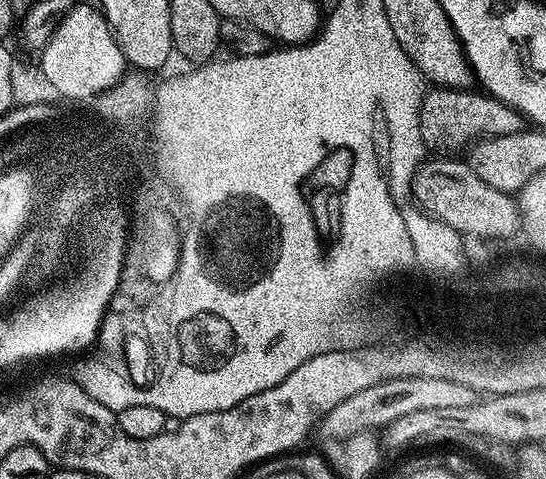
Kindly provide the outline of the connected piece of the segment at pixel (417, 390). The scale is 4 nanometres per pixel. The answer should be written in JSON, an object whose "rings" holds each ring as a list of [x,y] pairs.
{"rings":[[[402,376],[394,380],[382,380],[382,384],[374,384],[342,400],[342,404],[330,408],[322,423],[322,431],[324,430],[323,435],[327,438],[344,438],[368,431],[376,432],[379,431],[379,426],[381,428],[393,426],[395,422],[402,420],[402,416],[410,416],[410,412],[430,412],[430,408],[470,408],[470,404],[476,401],[478,394],[465,385],[458,384],[457,381],[438,380],[436,377]]]}

